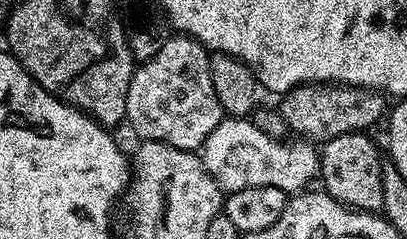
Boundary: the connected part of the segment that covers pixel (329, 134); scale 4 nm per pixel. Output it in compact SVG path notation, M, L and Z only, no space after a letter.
M308 82L305 86L294 86L282 95L281 104L277 109L283 115L288 131L300 139L312 144L322 144L333 140L337 136L346 134L361 134L370 131L370 126L375 126L384 121L389 110L388 99L378 90L366 90L360 86L340 86L338 82Z

